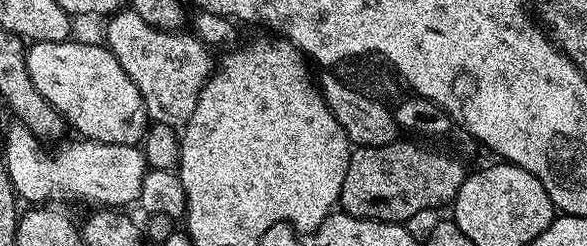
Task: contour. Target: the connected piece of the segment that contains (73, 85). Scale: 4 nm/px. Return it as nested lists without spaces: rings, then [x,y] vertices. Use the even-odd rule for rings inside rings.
[[[74,38],[65,41],[41,41],[40,43],[31,43],[27,47],[27,72],[33,81],[33,85],[37,89],[37,93],[41,93],[41,97],[45,97],[49,101],[49,105],[53,105],[53,109],[57,109],[68,124],[71,123],[79,130],[78,134],[85,139],[95,139],[99,143],[134,143],[142,144],[143,136],[147,133],[149,120],[147,110],[143,104],[141,93],[137,93],[137,85],[133,85],[133,81],[129,81],[129,73],[125,73],[125,69],[121,69],[121,65],[117,61],[117,57],[113,57],[113,53],[105,45],[99,47],[95,43],[75,43]]]

